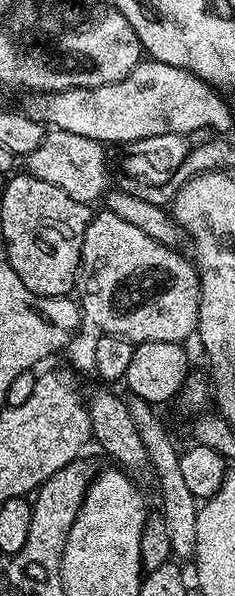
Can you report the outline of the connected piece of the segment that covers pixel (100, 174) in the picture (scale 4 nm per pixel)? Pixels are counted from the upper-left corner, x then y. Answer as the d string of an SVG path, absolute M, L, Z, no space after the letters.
M48 130L43 143L26 156L26 174L37 177L41 181L49 181L49 185L57 185L57 189L65 189L73 201L81 201L88 205L94 199L102 200L109 191L107 185L107 155L104 144L93 141L89 137L81 137L68 131Z

